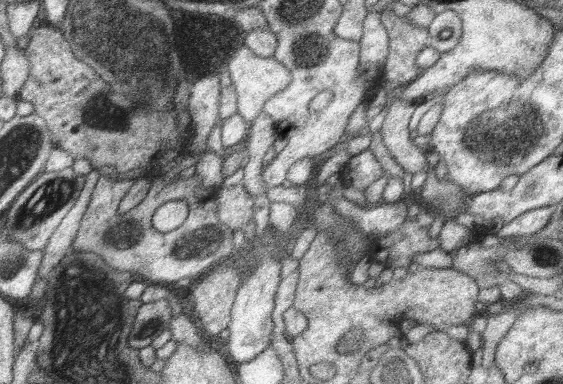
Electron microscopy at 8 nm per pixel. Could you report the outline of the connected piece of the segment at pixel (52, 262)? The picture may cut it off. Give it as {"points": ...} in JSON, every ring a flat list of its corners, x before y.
{"points":[[91,171,89,175,85,175,87,181,75,201,75,205,69,209,69,213,61,219,59,227,53,231,53,235,47,239,47,245,43,249,43,257,41,257,41,265,39,265,39,271,37,271,37,279,43,281,47,279,47,275,59,265,59,261,67,255,67,249,73,245,73,239,77,237,77,231,79,231,79,225,81,225,81,219,83,219,83,213,87,211,87,205,91,201,91,195,93,195,93,189,99,181,99,173]]}

